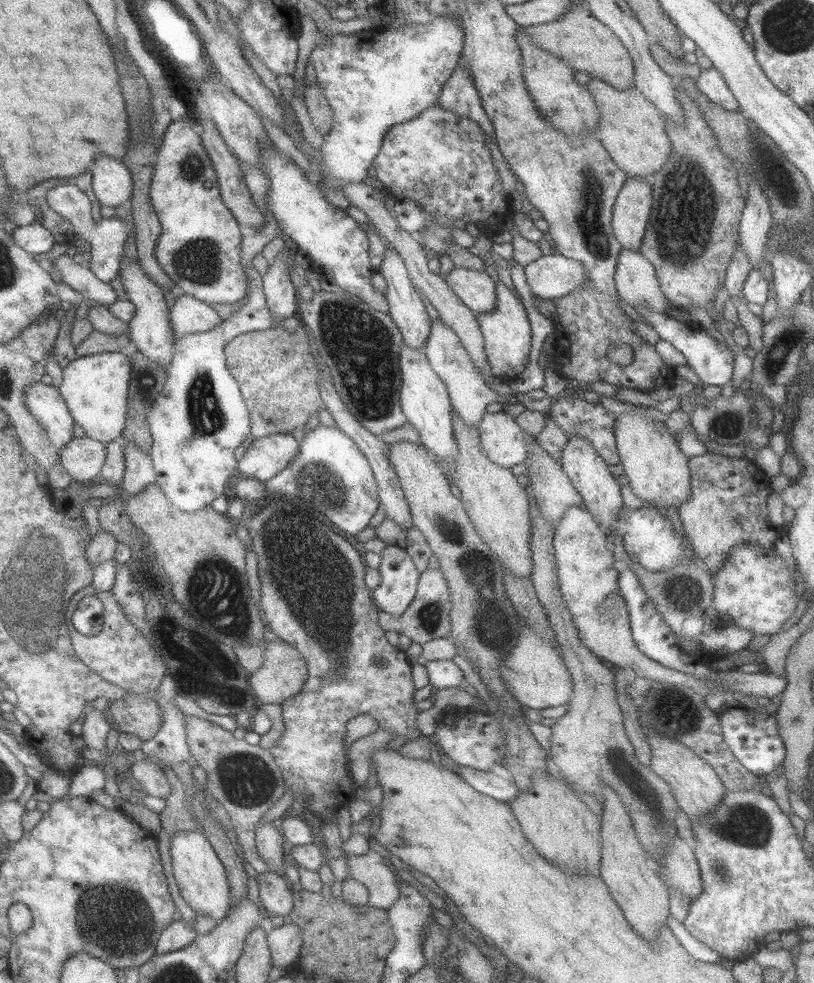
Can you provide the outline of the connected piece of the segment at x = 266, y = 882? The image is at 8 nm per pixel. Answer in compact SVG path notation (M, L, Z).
M266 871L257 873L259 897L268 914L288 919L293 908L293 896L290 884L280 875Z

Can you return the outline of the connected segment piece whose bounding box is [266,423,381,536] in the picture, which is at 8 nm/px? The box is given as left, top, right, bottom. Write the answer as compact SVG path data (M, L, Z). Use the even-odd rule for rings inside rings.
M321 423L312 431L305 430L305 437L299 441L299 451L284 470L266 482L266 488L276 494L308 500L314 510L330 520L336 532L340 530L346 536L362 532L381 504L375 474L366 455L342 430Z

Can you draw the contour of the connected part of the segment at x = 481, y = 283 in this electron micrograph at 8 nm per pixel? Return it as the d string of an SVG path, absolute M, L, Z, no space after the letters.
M455 266L445 282L470 310L487 313L496 308L495 283L487 272Z

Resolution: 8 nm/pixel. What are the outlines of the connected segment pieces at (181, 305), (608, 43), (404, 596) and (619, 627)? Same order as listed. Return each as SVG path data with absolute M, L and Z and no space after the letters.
M185 293L176 295L170 310L170 318L175 336L206 332L224 322L213 305Z
M583 3L570 5L569 9L551 22L525 27L525 32L535 43L556 58L567 62L578 72L587 72L592 79L600 79L618 90L633 89L634 61L622 41L605 24L598 20Z
M386 545L379 555L381 562L377 569L381 581L371 590L373 603L381 611L401 615L417 593L420 574L402 547Z
M569 506L564 516L557 522L554 530L553 547L557 560L557 571L560 590L572 613L574 627L578 630L579 638L595 656L611 667L632 669L638 677L644 677L651 682L685 685L697 687L697 681L692 674L678 672L666 668L645 656L637 647L632 635L629 610L618 588L619 570L614 568L614 555L610 549L611 539L603 528L595 521L592 513L584 506Z

